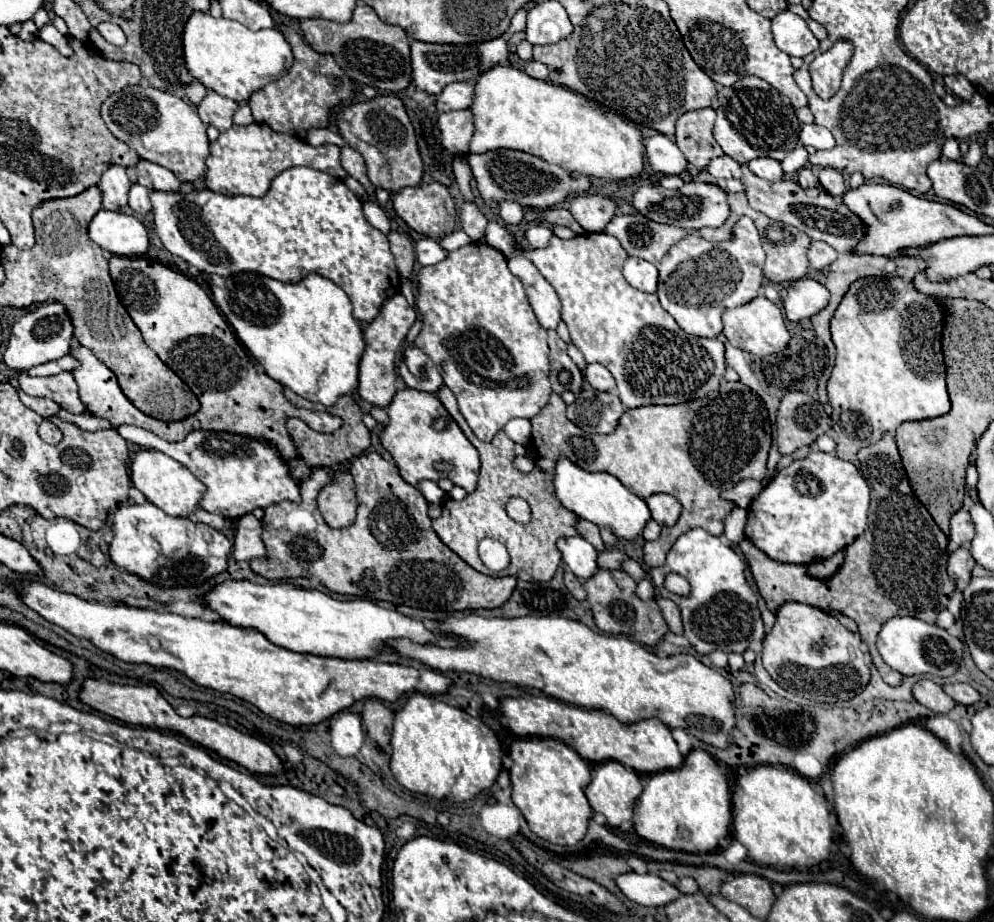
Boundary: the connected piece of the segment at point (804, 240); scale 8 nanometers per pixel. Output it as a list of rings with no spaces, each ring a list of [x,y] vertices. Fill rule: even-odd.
[[[741,192],[741,194],[729,194],[729,204],[731,204],[731,216],[729,220],[719,226],[719,228],[701,228],[699,234],[711,242],[719,242],[719,240],[727,240],[727,226],[733,226],[741,216],[749,216],[759,234],[761,234],[761,242],[763,242],[763,248],[767,252],[767,260],[765,260],[765,276],[771,280],[771,282],[793,282],[793,280],[799,280],[803,276],[809,274],[809,258],[807,258],[807,250],[811,246],[811,238],[807,234],[801,234],[801,230],[797,230],[795,226],[785,226],[783,222],[773,222],[771,218],[765,218],[765,214],[753,210],[747,202],[747,194]]]

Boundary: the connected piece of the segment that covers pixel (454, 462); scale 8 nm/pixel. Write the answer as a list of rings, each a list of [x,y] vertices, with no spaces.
[[[409,388],[397,390],[393,402],[387,406],[387,414],[389,422],[381,432],[381,444],[393,456],[403,480],[419,486],[423,480],[437,482],[449,478],[467,492],[477,488],[479,454],[435,394]]]

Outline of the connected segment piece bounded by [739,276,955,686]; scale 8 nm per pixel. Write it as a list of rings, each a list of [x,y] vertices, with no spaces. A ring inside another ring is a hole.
[[[859,278],[851,284],[841,306],[833,314],[831,336],[837,348],[835,366],[827,382],[829,402],[833,406],[833,430],[837,432],[837,458],[857,466],[869,486],[875,490],[875,506],[871,504],[869,528],[859,536],[847,550],[843,564],[829,578],[815,578],[801,564],[773,562],[763,550],[753,546],[747,538],[739,542],[745,558],[749,560],[751,574],[757,582],[759,594],[767,602],[771,612],[777,612],[785,602],[801,602],[821,608],[829,614],[843,614],[857,622],[863,642],[869,646],[875,668],[889,686],[899,686],[903,676],[889,668],[881,654],[877,654],[877,634],[881,626],[895,616],[915,616],[923,622],[935,624],[937,612],[949,606],[949,598],[955,590],[953,580],[947,574],[947,536],[935,524],[927,508],[913,494],[907,474],[895,446],[895,430],[905,420],[927,420],[947,414],[951,402],[947,391],[945,366],[941,354],[941,330],[943,330],[943,308],[933,296],[925,296],[915,286],[901,278]]]

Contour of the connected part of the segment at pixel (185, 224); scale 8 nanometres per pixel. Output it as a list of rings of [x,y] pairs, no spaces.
[[[305,166],[289,168],[275,178],[275,184],[265,198],[225,196],[207,188],[191,194],[151,190],[149,196],[155,214],[155,232],[163,246],[201,272],[219,274],[223,278],[237,272],[259,272],[283,282],[297,282],[309,272],[319,272],[347,292],[353,304],[353,316],[359,322],[373,322],[383,302],[401,288],[401,278],[387,236],[365,220],[361,200],[343,184],[343,180],[325,172]]]

